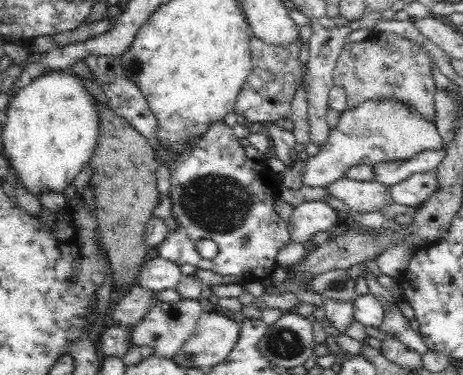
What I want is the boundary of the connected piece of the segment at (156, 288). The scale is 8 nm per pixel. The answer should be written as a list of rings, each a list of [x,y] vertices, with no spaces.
[[[162,257],[146,260],[138,276],[138,285],[152,293],[174,289],[182,276],[180,266]]]

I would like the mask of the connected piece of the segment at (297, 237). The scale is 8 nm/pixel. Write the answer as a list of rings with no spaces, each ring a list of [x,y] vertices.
[[[326,200],[301,202],[295,206],[291,219],[287,224],[291,240],[300,244],[308,243],[311,235],[318,231],[329,230],[342,224],[344,215],[334,209]]]

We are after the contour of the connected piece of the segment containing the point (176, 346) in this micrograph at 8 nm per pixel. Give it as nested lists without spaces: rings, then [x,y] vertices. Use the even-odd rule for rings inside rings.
[[[182,300],[181,302],[160,303],[148,310],[148,314],[138,322],[134,328],[134,346],[150,346],[154,349],[154,355],[160,357],[172,356],[182,347],[182,344],[194,333],[203,309],[197,300]]]

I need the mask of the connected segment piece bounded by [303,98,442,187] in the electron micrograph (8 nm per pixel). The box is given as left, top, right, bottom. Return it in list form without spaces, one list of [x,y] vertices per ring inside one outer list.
[[[364,100],[354,108],[346,108],[340,112],[338,123],[331,128],[328,140],[321,146],[320,151],[311,157],[305,165],[303,181],[306,186],[328,186],[341,178],[348,176],[349,170],[356,165],[373,166],[390,161],[408,160],[424,150],[442,148],[442,137],[433,122],[425,119],[417,110],[401,100]]]

